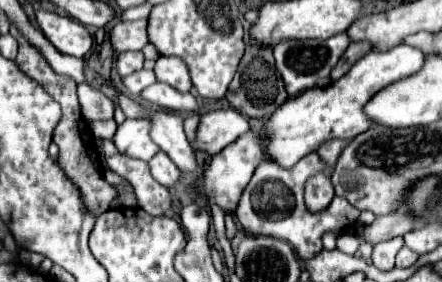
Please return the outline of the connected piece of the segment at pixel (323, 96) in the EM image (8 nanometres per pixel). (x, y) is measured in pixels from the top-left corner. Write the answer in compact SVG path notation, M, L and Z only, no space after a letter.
M397 44L391 50L371 50L365 58L357 60L355 66L341 80L331 82L325 88L311 88L297 98L287 100L275 114L265 122L267 132L267 158L279 166L291 168L303 156L315 152L321 144L333 138L355 138L369 130L373 122L365 114L365 104L389 84L417 74L425 64L425 54L413 46Z

